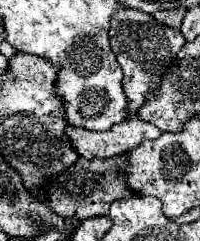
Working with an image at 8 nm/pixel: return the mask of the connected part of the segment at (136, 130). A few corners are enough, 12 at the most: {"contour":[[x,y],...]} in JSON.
{"contour":[[140,121],[108,131],[66,127],[84,159],[108,159],[132,151],[160,129]]}

